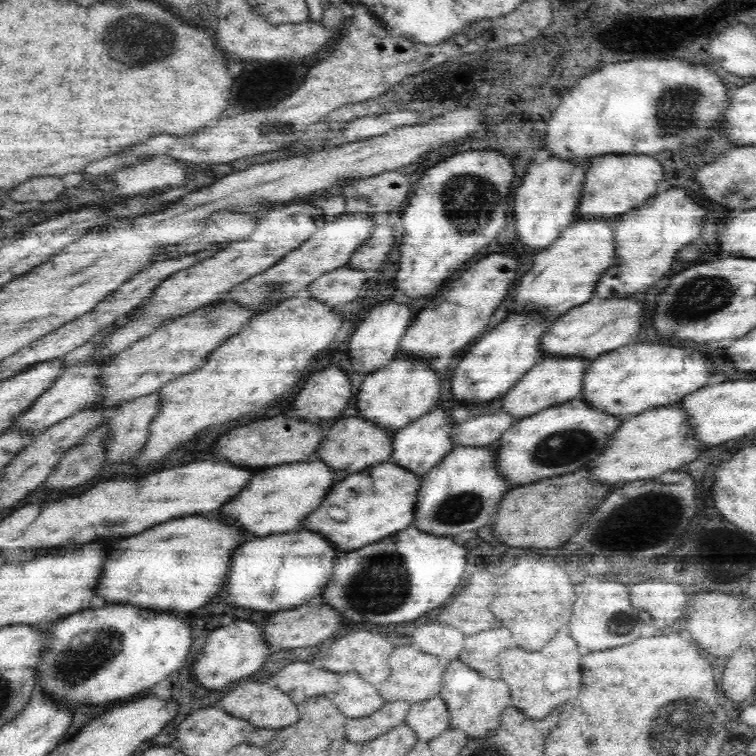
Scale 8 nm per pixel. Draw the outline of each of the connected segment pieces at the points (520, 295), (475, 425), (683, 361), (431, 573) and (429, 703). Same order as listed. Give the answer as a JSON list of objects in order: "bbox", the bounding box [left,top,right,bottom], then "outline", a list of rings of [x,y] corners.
[{"bbox":[513,218,616,322],"outline":[[[578,218],[578,220],[574,221],[570,226],[567,226],[562,234],[554,241],[551,245],[548,245],[544,250],[540,250],[540,254],[536,254],[534,256],[534,264],[532,264],[532,268],[527,271],[527,273],[520,279],[517,284],[517,289],[515,294],[515,299],[513,302],[517,302],[518,305],[522,304],[523,311],[520,312],[518,308],[518,314],[524,314],[524,311],[540,311],[541,314],[545,315],[548,322],[556,322],[560,316],[565,313],[567,310],[574,308],[575,306],[580,306],[582,304],[586,304],[586,302],[592,300],[594,298],[594,294],[596,294],[596,284],[598,284],[598,280],[602,278],[602,274],[608,270],[608,268],[612,268],[616,264],[616,241],[614,241],[614,225],[610,224],[608,221],[590,221],[584,220],[582,218]]]},{"bbox":[452,410,518,446],"outline":[[[499,410],[491,415],[470,417],[460,423],[452,432],[454,446],[490,446],[494,445],[505,430],[518,421],[514,415]]]},{"bbox":[582,342,712,417],"outline":[[[642,342],[602,354],[588,361],[586,370],[582,378],[582,399],[600,411],[628,417],[654,407],[680,403],[688,394],[706,387],[706,380],[712,376],[712,363],[690,347]]]},{"bbox":[322,525,468,622],"outline":[[[411,525],[355,551],[340,553],[322,602],[328,602],[350,622],[412,622],[444,604],[456,592],[462,584],[462,572],[468,569],[466,556],[466,544],[457,544],[452,537],[426,533]]]},{"bbox":[406,696,451,742],"outline":[[[440,696],[411,703],[406,724],[412,727],[420,742],[429,742],[450,726],[451,714]]]}]

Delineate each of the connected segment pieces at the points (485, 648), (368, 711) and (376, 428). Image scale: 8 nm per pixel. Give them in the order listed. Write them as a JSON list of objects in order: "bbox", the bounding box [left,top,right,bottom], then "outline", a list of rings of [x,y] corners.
[{"bbox":[460,628,516,679],"outline":[[[496,628],[496,630],[484,630],[480,634],[472,634],[465,638],[466,646],[460,654],[460,661],[466,662],[468,666],[489,679],[501,678],[498,654],[506,648],[516,648],[510,632],[506,628]]]},{"bbox":[331,673,386,719],"outline":[[[340,673],[340,688],[331,694],[332,702],[348,719],[370,716],[386,702],[376,685],[366,682],[358,673]]]},{"bbox":[318,415,394,480],"outline":[[[359,415],[339,417],[330,430],[324,432],[326,436],[318,448],[318,454],[320,454],[320,460],[324,460],[338,473],[336,480],[339,480],[350,476],[350,474],[360,473],[364,471],[364,468],[369,469],[370,466],[390,462],[394,433],[392,430],[384,429],[384,427]]]}]

